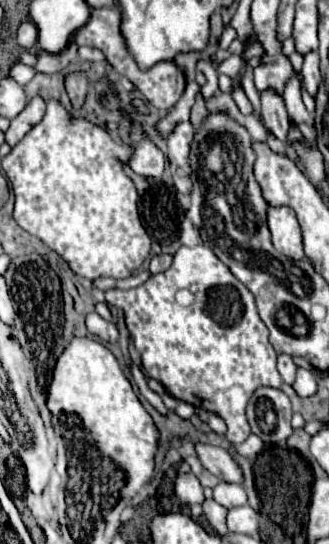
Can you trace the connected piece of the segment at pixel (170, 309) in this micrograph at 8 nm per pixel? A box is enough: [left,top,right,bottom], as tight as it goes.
[106,244,282,444]

